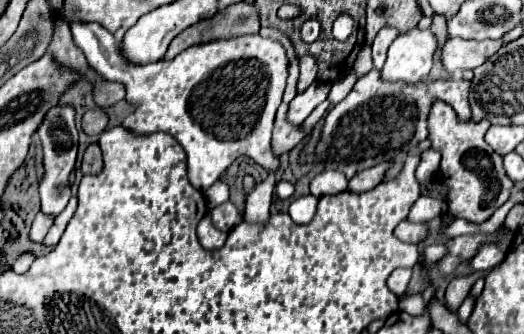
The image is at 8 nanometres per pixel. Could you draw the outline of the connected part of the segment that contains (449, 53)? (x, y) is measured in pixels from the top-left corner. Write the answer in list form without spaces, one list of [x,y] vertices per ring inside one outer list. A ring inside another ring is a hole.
[[[448,38],[442,46],[442,66],[448,72],[456,70],[474,70],[476,66],[484,64],[486,58],[496,54],[502,46],[502,40],[462,40],[462,38]]]

